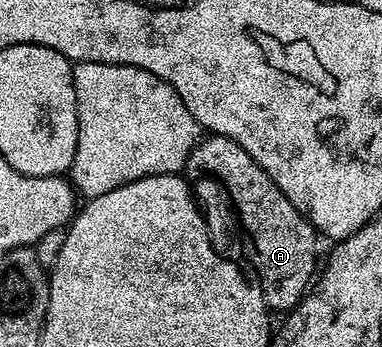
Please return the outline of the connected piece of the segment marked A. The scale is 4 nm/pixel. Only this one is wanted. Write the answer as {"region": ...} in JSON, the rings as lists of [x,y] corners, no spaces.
{"region":[[[210,134],[199,140],[188,158],[184,172],[187,177],[211,176],[226,191],[238,215],[242,248],[254,267],[253,275],[262,288],[267,309],[275,313],[289,313],[307,295],[320,264],[319,237],[312,225],[302,217],[300,210],[296,210],[296,206],[292,206],[292,202],[288,202],[288,198],[284,198],[284,190],[280,190],[280,186],[268,178],[252,154],[248,154],[244,146],[232,142],[232,138]]]}

